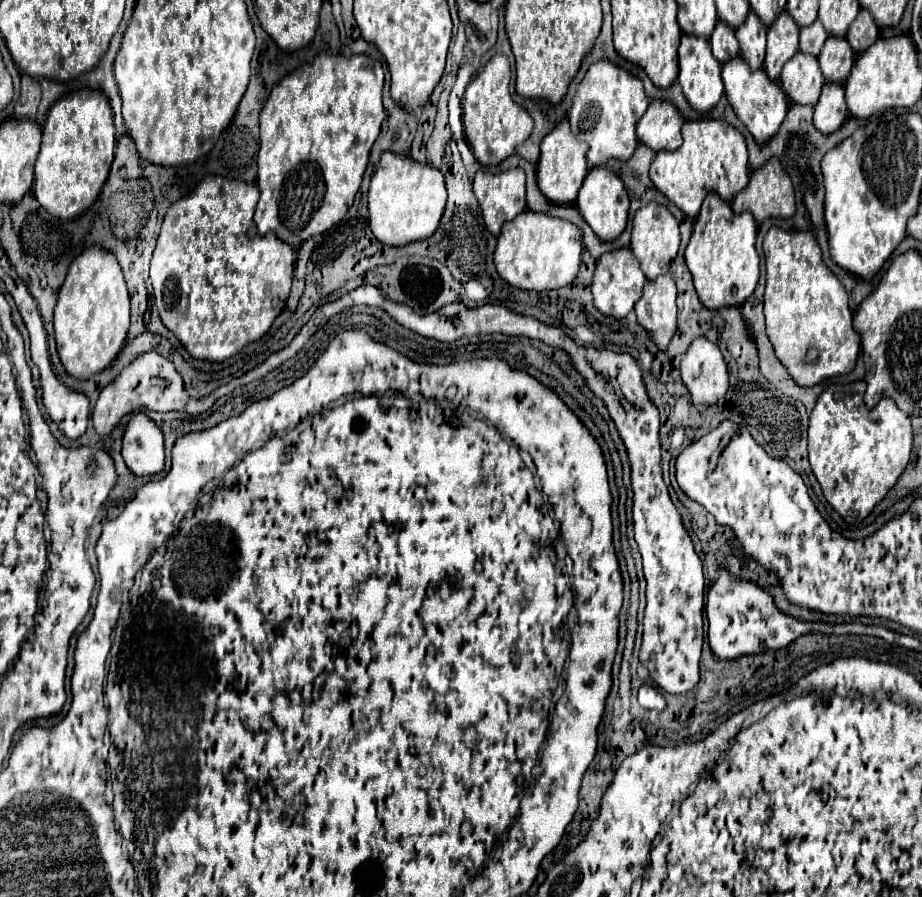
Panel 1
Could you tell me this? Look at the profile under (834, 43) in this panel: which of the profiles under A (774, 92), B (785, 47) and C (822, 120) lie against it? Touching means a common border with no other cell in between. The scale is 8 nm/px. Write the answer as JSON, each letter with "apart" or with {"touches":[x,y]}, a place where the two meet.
{"A":"apart","B":"apart","C":{"touches":[834,82]}}

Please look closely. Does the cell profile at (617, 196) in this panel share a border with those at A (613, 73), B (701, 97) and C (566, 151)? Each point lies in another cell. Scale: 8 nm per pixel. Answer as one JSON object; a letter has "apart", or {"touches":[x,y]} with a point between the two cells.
{"A":{"touches":[597,165]},"B":"apart","C":{"touches":[581,185]}}

